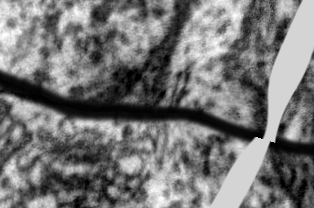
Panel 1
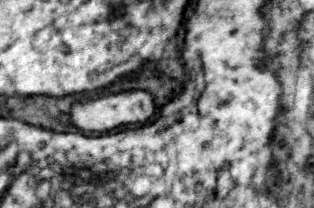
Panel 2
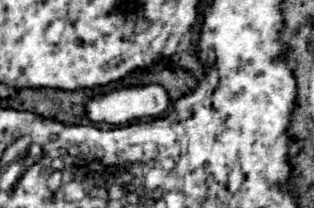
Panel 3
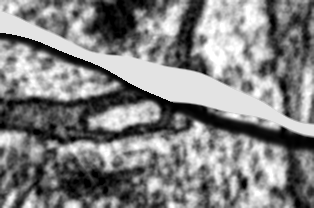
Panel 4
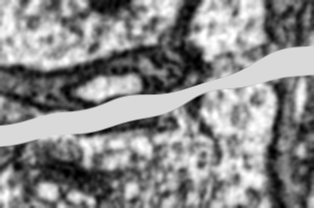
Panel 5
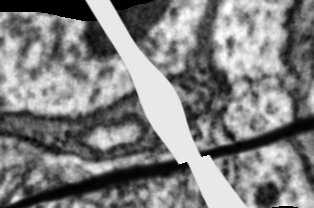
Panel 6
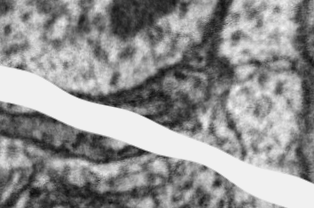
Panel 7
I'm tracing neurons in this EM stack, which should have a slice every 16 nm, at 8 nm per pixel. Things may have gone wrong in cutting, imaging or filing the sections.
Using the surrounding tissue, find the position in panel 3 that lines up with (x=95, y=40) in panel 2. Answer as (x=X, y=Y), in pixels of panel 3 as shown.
(x=108, y=33)

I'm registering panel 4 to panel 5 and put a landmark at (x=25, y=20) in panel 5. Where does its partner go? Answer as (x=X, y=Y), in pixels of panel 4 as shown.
(x=38, y=63)

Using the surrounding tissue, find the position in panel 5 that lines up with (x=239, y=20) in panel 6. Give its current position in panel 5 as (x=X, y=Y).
(x=224, y=3)

